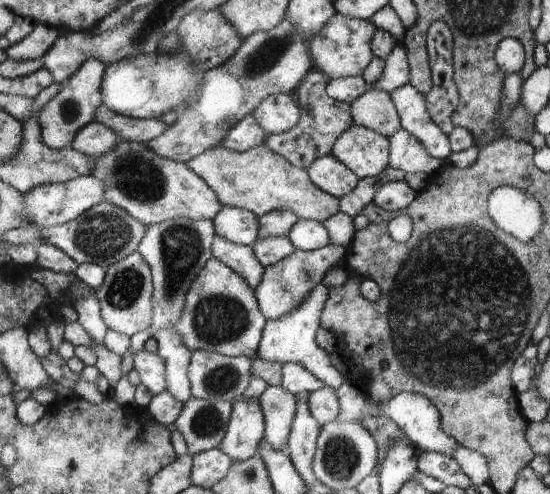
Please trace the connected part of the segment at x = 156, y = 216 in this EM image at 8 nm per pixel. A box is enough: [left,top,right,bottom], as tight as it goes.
[93,139,224,227]

